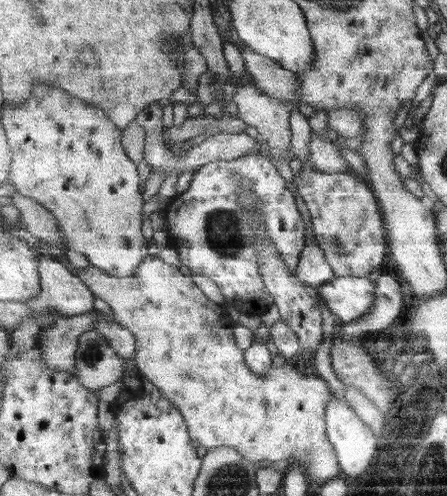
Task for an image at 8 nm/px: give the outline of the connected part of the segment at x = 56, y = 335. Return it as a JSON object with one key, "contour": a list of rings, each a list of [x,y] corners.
{"contour":[[[96,310],[73,316],[56,316],[55,324],[47,328],[43,326],[38,341],[38,348],[43,353],[47,366],[56,370],[77,375],[75,353],[79,337],[96,329],[99,314]]]}

